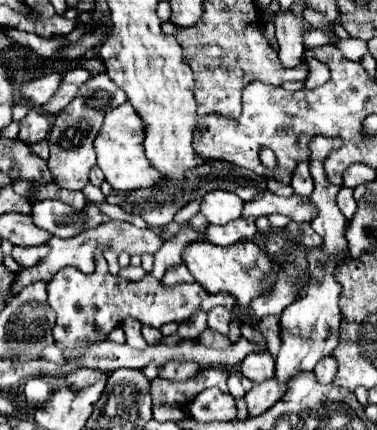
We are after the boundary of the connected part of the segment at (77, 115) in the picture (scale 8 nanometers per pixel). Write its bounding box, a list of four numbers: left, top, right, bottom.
[47,73,127,191]

